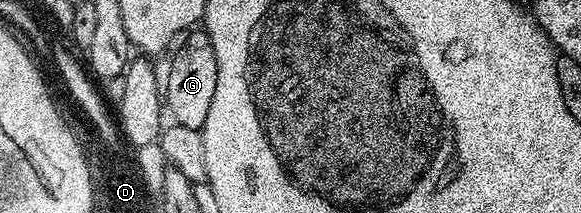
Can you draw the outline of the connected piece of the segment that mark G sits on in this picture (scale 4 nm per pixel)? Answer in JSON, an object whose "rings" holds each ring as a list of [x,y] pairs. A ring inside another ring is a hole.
{"rings":[[[204,29],[190,30],[176,44],[173,55],[167,91],[163,95],[164,108],[174,124],[200,131],[207,121],[211,101],[215,98],[215,77],[219,77],[219,65],[215,61],[215,48],[211,45],[211,37]]]}

